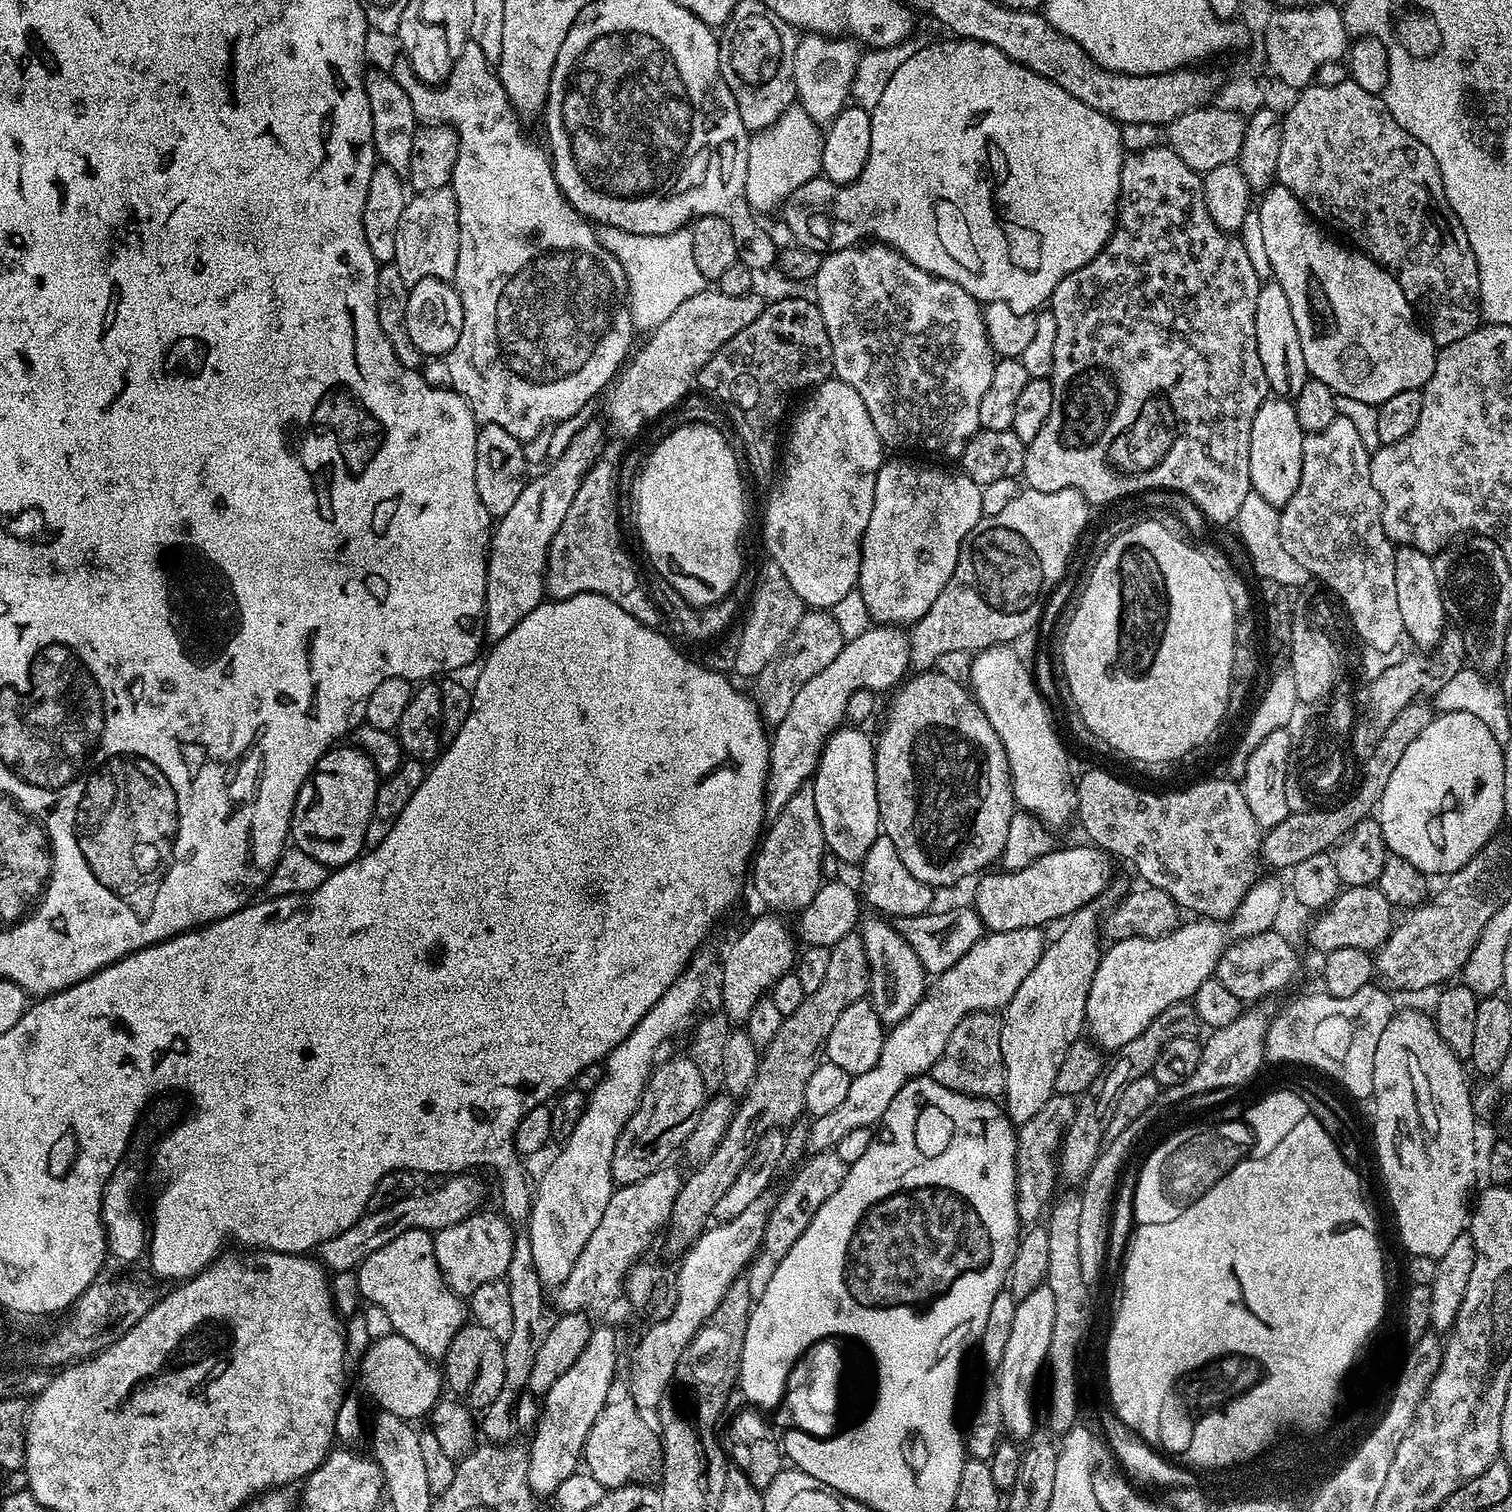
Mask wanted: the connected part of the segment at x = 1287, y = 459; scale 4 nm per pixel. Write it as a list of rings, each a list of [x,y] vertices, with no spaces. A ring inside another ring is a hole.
[[[1269,398],[1260,407],[1258,414],[1254,414],[1254,426],[1250,430],[1250,482],[1253,492],[1277,509],[1290,502],[1290,498],[1294,498],[1294,490],[1298,490],[1298,482],[1302,478],[1302,442],[1305,435],[1302,426],[1298,426],[1296,405],[1291,399]]]

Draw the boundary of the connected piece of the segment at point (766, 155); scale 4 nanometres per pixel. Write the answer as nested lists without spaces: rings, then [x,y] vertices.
[[[788,107],[768,128],[748,141],[748,161],[744,171],[744,199],[757,213],[779,209],[806,182],[821,175],[824,137],[822,128],[806,109]]]

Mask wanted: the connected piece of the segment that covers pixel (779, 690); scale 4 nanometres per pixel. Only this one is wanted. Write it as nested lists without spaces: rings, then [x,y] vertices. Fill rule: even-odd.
[[[823,609],[805,611],[801,622],[794,630],[794,634],[787,640],[786,646],[773,663],[771,678],[767,681],[764,679],[759,681],[759,683],[761,682],[760,709],[769,725],[780,724],[802,686],[806,682],[810,682],[816,674],[820,674],[827,666],[830,666],[831,662],[834,662],[834,659],[844,649],[845,643],[846,639],[829,611]]]

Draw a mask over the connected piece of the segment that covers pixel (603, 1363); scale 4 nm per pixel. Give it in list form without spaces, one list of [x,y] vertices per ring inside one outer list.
[[[593,1327],[586,1342],[586,1348],[582,1350],[578,1360],[566,1370],[552,1386],[548,1393],[542,1397],[544,1409],[540,1412],[540,1421],[536,1424],[536,1437],[532,1440],[532,1445],[527,1445],[528,1453],[528,1481],[532,1495],[537,1498],[555,1497],[558,1486],[570,1478],[582,1464],[584,1455],[584,1443],[598,1418],[598,1414],[603,1410],[605,1404],[610,1399],[608,1391],[612,1388],[612,1379],[616,1376],[616,1363],[620,1360],[620,1336],[612,1328]]]

